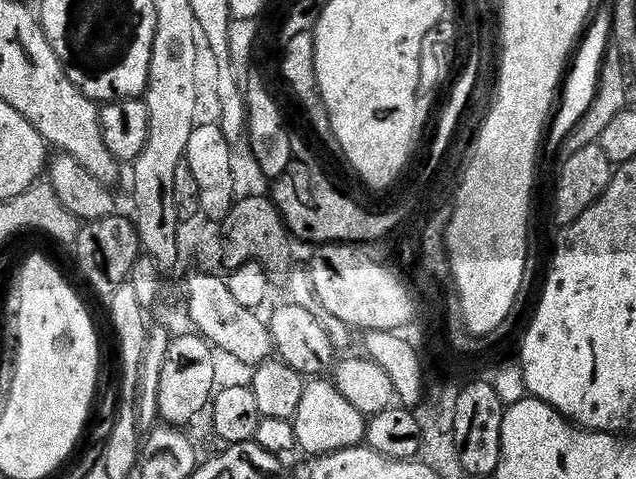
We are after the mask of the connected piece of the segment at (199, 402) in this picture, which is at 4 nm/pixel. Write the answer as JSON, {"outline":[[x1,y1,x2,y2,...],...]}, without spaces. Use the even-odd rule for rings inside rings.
{"outline":[[196,334,174,335,169,342,167,358,163,362,163,374,159,374,158,417,169,426,185,426,201,411,210,407,215,395,213,383,217,380,217,364,213,361,215,352,206,341]]}

